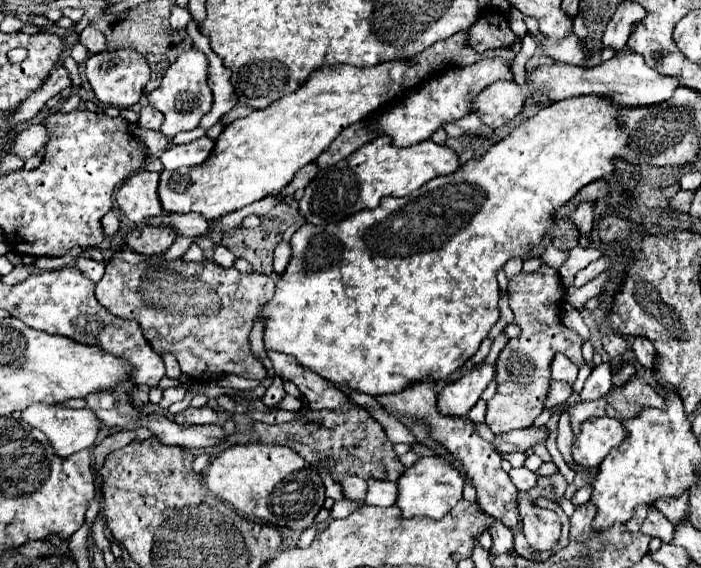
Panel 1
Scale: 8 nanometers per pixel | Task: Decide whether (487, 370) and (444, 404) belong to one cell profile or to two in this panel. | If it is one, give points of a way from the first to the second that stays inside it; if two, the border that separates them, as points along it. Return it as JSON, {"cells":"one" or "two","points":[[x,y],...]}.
{"cells":"one","points":[[476,386]]}

